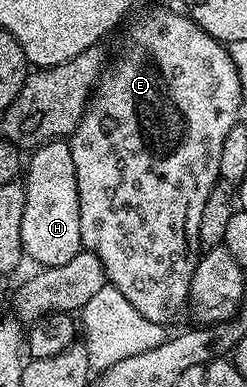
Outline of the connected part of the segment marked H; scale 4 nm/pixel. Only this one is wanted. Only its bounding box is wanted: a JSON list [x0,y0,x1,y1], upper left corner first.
[20,139,83,268]

